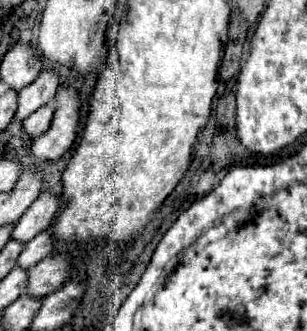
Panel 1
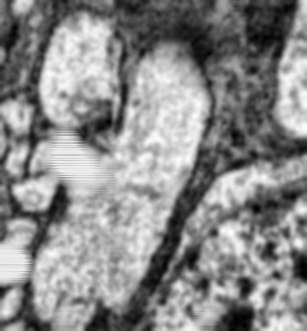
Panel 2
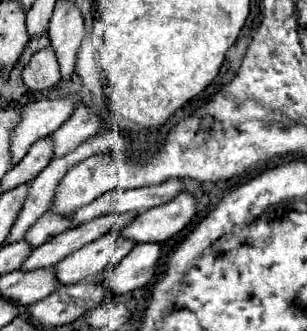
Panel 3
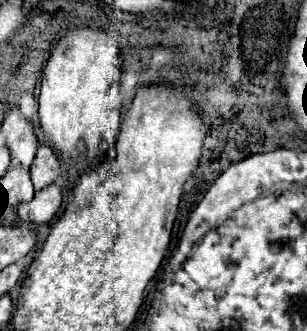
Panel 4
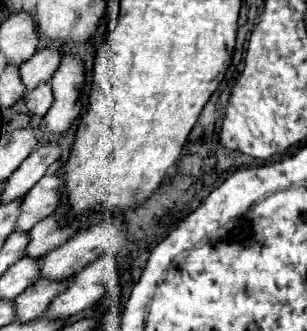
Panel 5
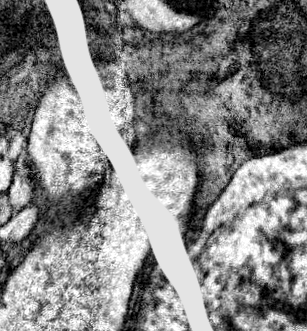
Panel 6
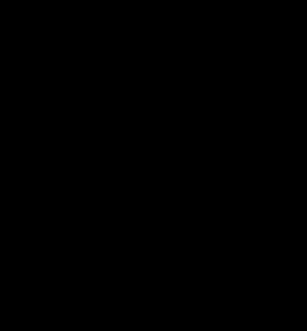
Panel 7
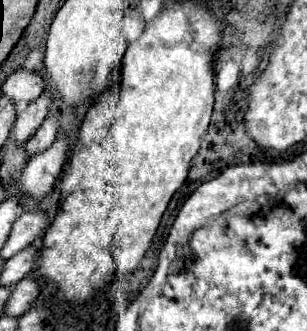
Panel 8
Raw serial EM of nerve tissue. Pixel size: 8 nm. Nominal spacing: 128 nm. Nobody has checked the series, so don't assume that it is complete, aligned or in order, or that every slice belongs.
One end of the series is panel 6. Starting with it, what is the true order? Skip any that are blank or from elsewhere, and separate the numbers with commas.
6, 4, 2, 8, 1, 5, 3

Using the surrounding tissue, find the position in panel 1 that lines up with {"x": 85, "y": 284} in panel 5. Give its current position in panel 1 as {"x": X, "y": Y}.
{"x": 88, "y": 284}

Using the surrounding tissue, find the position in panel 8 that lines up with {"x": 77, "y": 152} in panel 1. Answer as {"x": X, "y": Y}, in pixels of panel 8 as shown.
{"x": 75, "y": 151}

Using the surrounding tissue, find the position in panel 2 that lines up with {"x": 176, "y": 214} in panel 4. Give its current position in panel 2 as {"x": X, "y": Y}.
{"x": 176, "y": 211}

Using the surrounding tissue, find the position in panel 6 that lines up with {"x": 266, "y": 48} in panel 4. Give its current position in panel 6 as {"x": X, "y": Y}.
{"x": 283, "y": 39}

